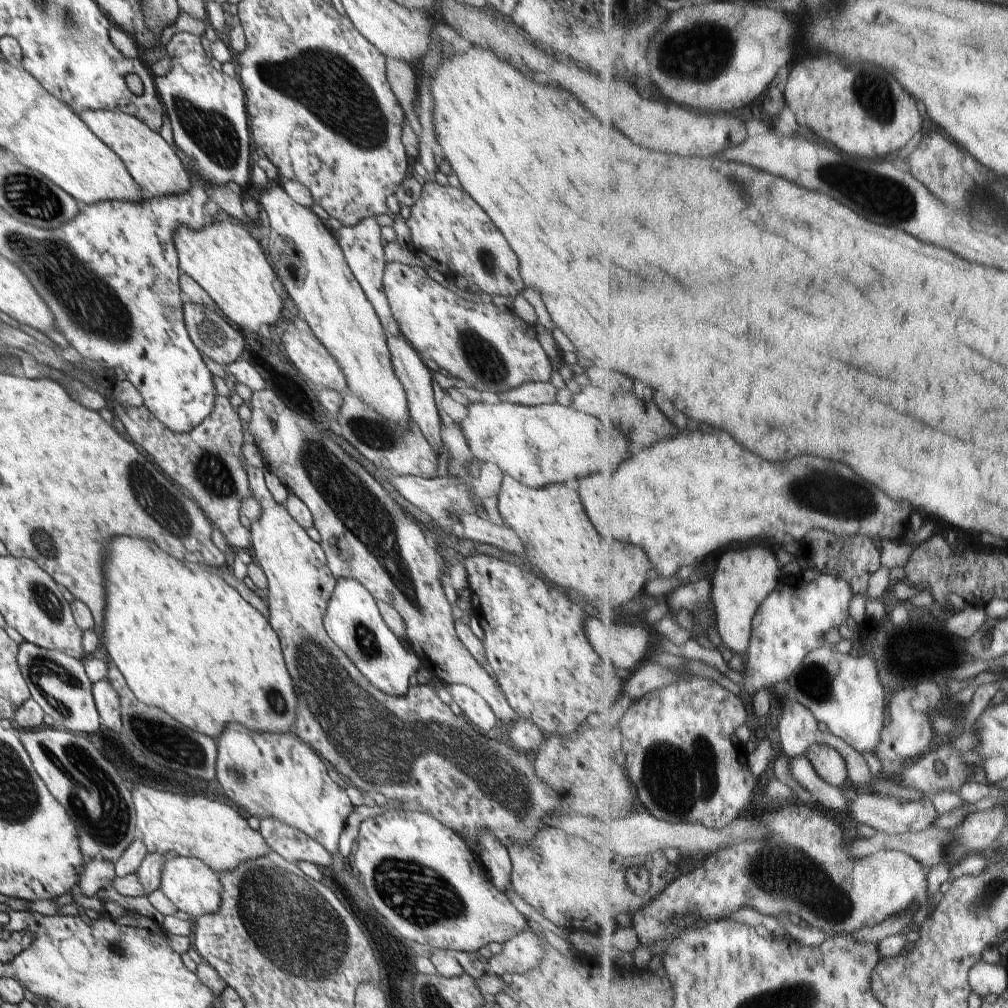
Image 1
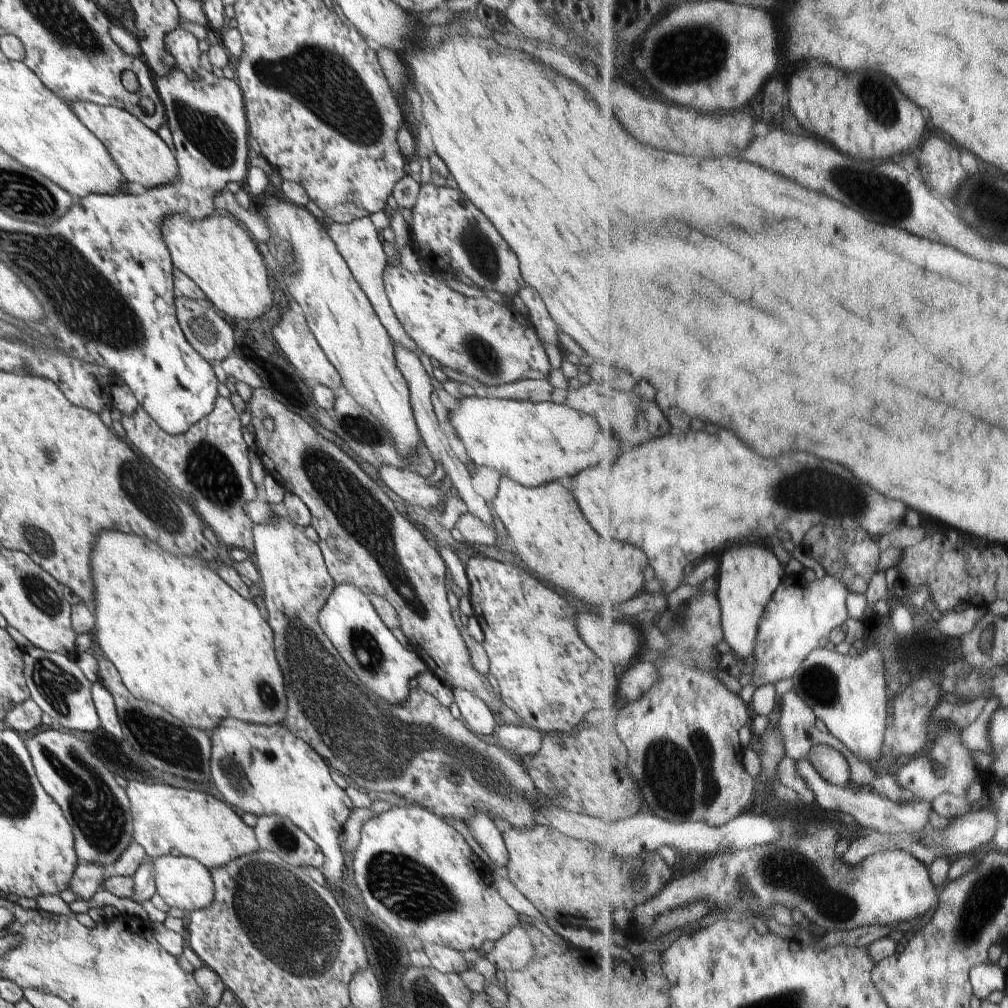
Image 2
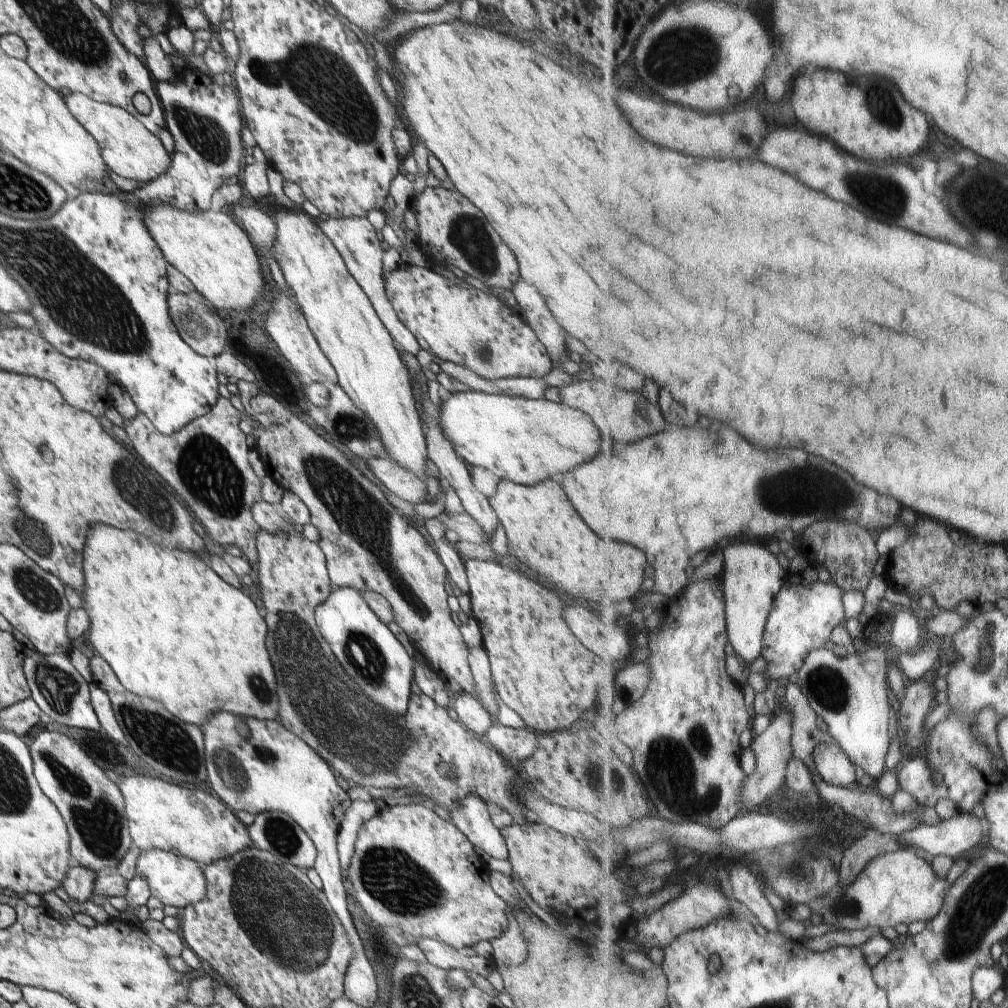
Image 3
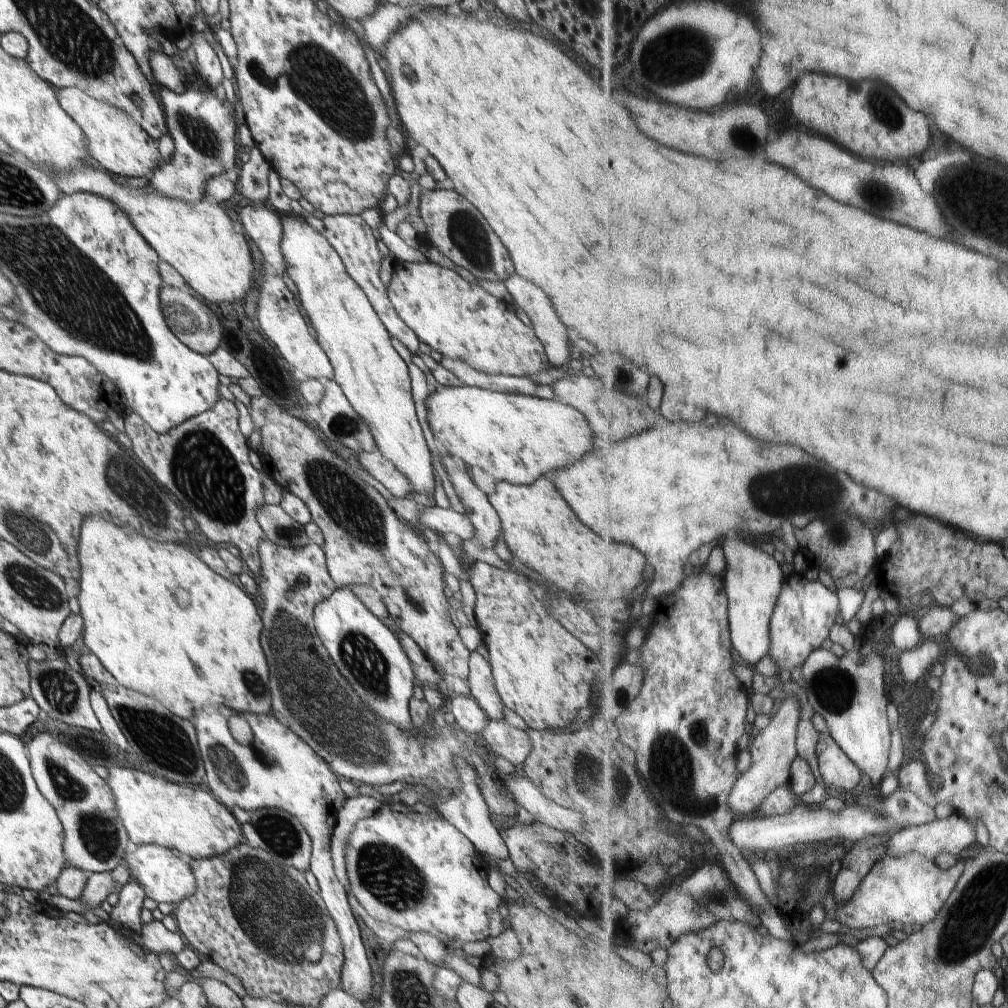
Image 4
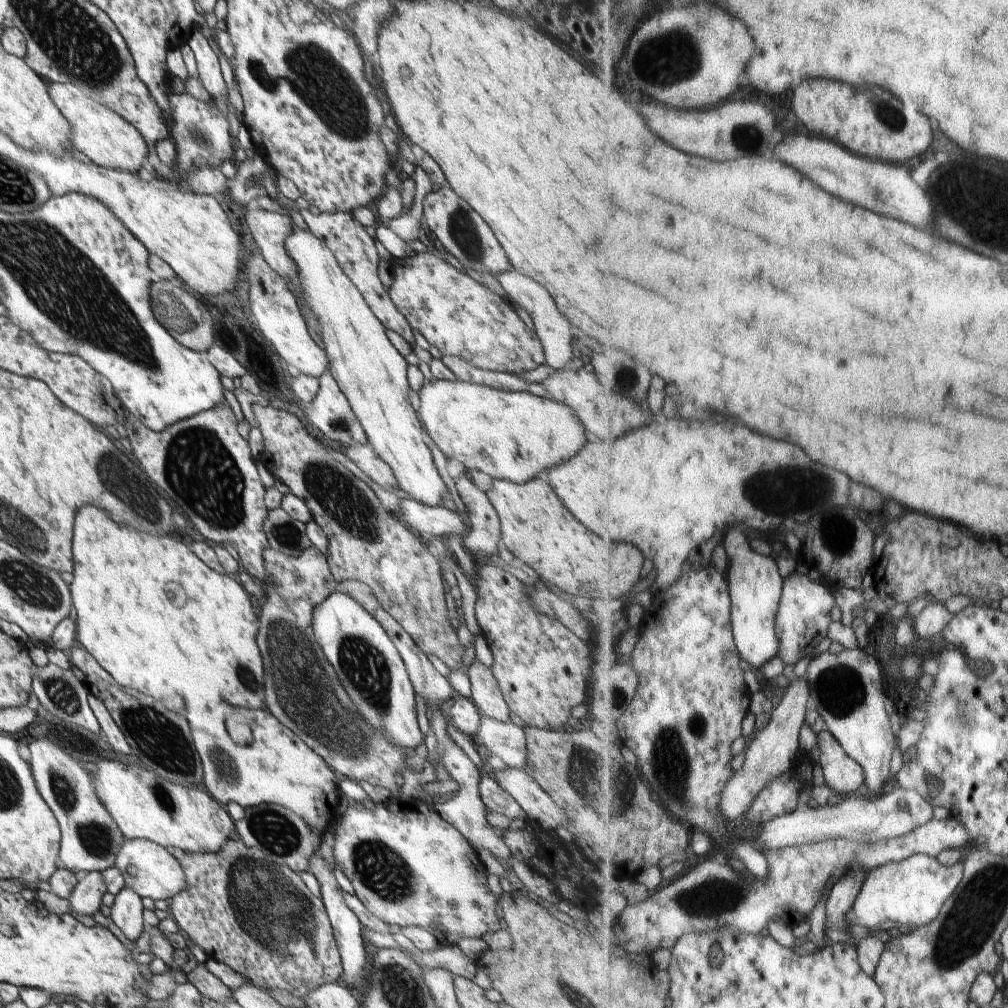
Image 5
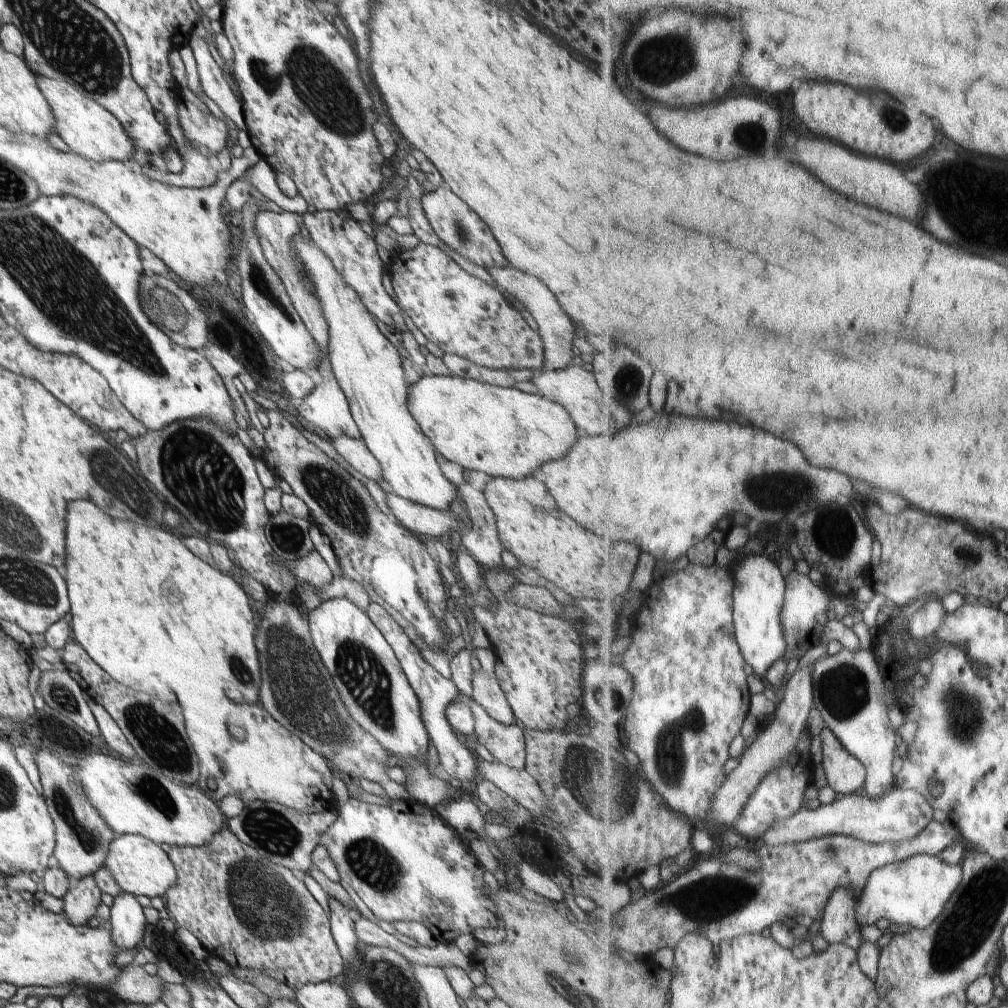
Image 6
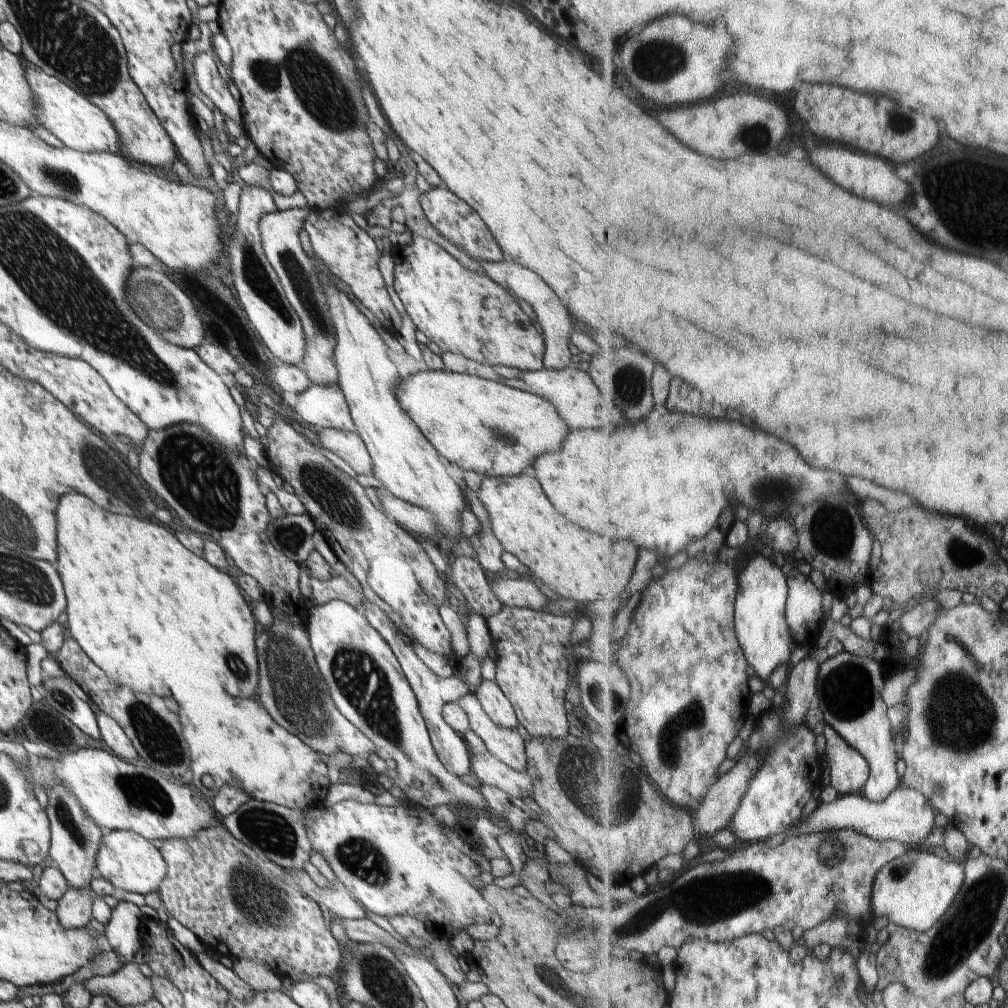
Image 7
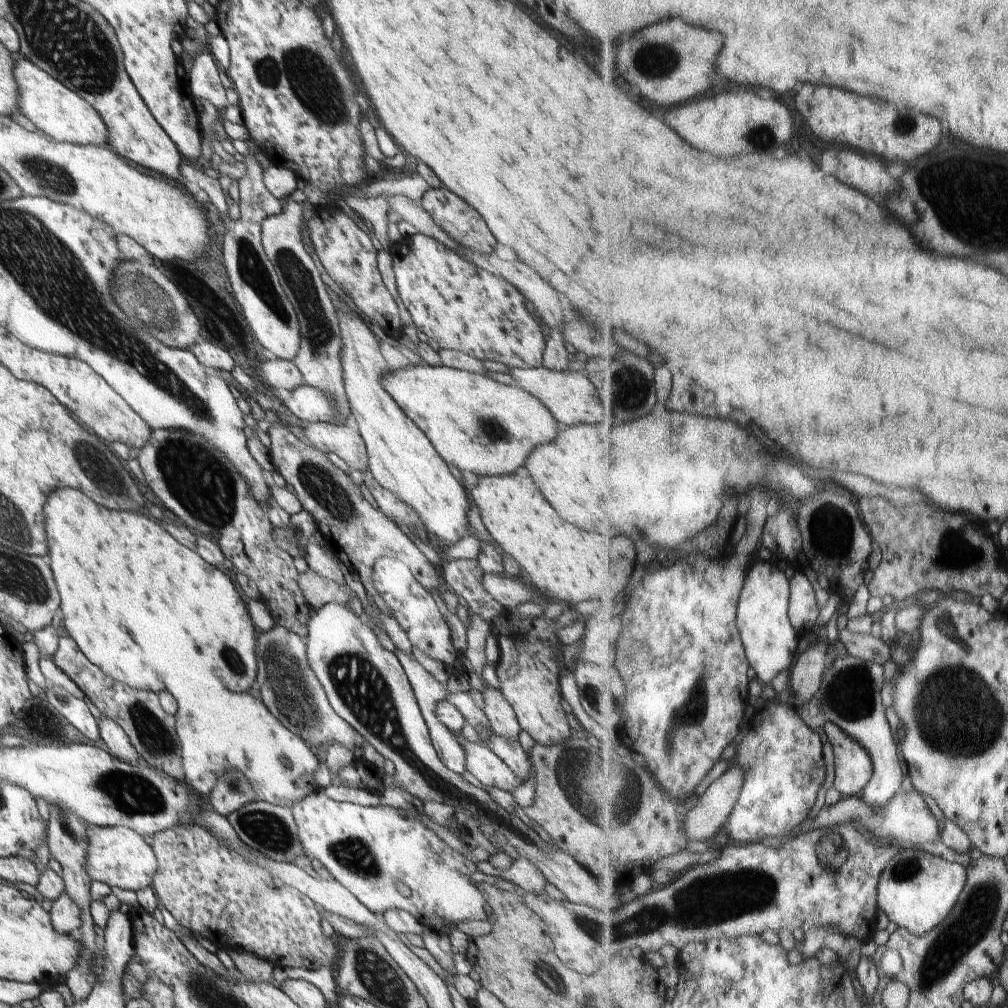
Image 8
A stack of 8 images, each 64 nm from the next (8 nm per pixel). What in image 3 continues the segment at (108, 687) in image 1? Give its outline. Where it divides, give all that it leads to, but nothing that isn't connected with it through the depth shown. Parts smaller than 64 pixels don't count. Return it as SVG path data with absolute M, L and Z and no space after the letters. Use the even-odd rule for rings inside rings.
M94 682L89 684L89 694L94 712L100 721L102 730L108 732L108 736L118 742L118 744L127 744L124 733L114 716L114 710L108 698L108 694L96 685Z

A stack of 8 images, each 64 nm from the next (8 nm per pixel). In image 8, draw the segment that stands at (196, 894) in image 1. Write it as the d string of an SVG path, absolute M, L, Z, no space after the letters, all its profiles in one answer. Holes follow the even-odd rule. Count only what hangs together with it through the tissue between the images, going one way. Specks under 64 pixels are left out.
M89 825L86 828L86 840L88 840L88 850L86 850L84 868L91 880L104 882L111 887L118 886L124 890L134 890L134 892L152 886L158 860L152 846L140 834L122 826Z

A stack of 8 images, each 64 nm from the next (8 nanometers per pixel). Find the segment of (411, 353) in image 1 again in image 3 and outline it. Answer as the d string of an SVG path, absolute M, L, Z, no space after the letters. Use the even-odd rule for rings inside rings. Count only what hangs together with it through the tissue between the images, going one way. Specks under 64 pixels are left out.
M404 352L399 355L402 359L402 364L404 364L404 366L406 366L406 370L408 370L408 376L410 376L415 403L418 404L417 400L419 400L421 406L423 405L419 419L422 425L422 432L424 432L424 438L426 439L427 455L438 467L441 477L446 478L446 480L448 480L448 484L454 488L466 513L469 516L472 516L472 518L474 518L474 520L482 526L482 530L488 534L488 538L492 538L492 534L494 534L494 530L496 530L496 526L498 526L498 517L496 516L494 510L492 510L489 498L486 498L484 494L478 492L476 488L474 488L471 474L468 472L466 465L464 464L464 460L455 453L454 448L452 448L452 444L450 444L450 440L446 440L446 438L444 438L442 428L440 428L440 424L438 423L436 415L432 410L431 404L429 403L428 379L424 376L422 366L420 366L420 363L414 354Z

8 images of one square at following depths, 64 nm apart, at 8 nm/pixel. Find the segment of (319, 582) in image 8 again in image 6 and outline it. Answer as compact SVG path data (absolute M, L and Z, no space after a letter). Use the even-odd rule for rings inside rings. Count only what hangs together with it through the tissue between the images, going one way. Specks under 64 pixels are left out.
M335 576L335 579L328 586L322 586L319 597L322 601L345 598L363 611L367 611L368 606L373 603L366 592L366 587L360 582L347 579L344 576Z

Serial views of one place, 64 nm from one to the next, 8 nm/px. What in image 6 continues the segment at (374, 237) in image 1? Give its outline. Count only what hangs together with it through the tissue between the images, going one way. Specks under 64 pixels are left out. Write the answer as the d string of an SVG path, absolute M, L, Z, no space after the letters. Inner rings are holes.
M346 209L338 211L305 212L303 223L314 240L314 244L332 260L334 268L342 274L342 278L356 290L364 306L384 324L392 326L394 330L406 332L406 324L396 301L386 292L382 285L384 265L378 252L376 243L362 228L360 223L351 216Z

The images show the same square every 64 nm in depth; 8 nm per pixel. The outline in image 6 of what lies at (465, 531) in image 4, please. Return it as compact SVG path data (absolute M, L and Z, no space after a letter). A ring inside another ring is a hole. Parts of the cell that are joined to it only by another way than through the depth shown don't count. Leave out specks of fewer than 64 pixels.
M392 493L387 494L386 502L391 516L409 531L415 531L416 534L428 534L439 539L440 536L450 533L452 530L462 530L458 518L449 510L428 508L428 506L416 504L408 498Z

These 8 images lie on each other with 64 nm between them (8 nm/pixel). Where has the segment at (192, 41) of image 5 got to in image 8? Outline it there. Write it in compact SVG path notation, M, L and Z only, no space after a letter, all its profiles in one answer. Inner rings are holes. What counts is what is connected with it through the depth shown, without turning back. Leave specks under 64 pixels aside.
M204 50L194 56L192 70L188 74L191 94L210 102L221 113L230 107L226 95L227 85L220 79L219 68L210 51Z

